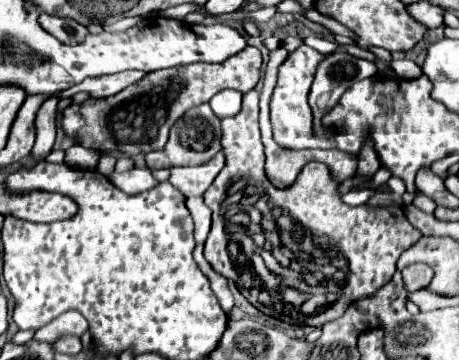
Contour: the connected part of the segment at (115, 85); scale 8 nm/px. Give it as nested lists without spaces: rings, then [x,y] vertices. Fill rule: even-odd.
[[[126,70],[120,74],[112,74],[112,76],[100,76],[100,78],[92,78],[92,80],[84,80],[80,84],[76,84],[58,94],[59,99],[72,97],[80,92],[90,92],[92,98],[106,98],[106,96],[114,96],[120,90],[128,88],[130,84],[142,80],[144,72],[140,70]]]

